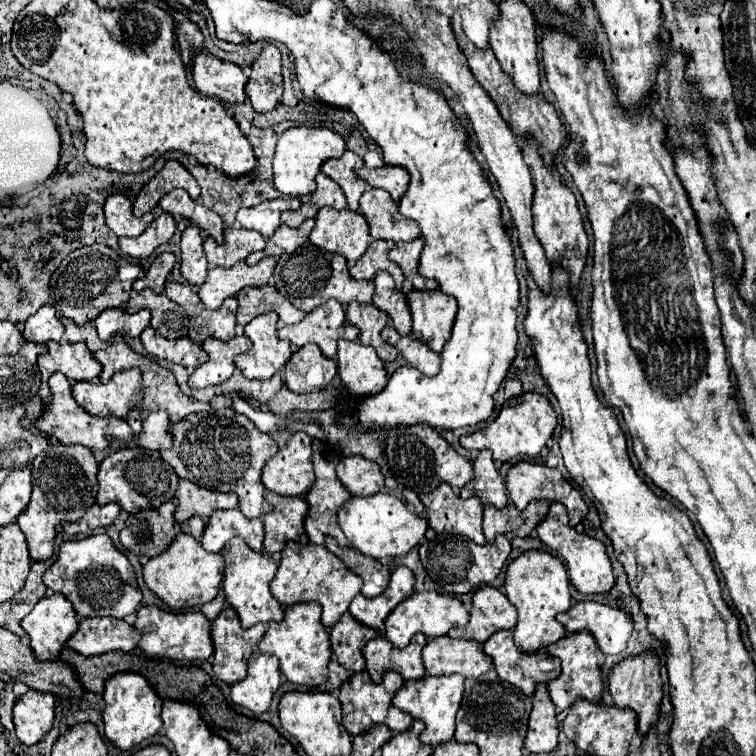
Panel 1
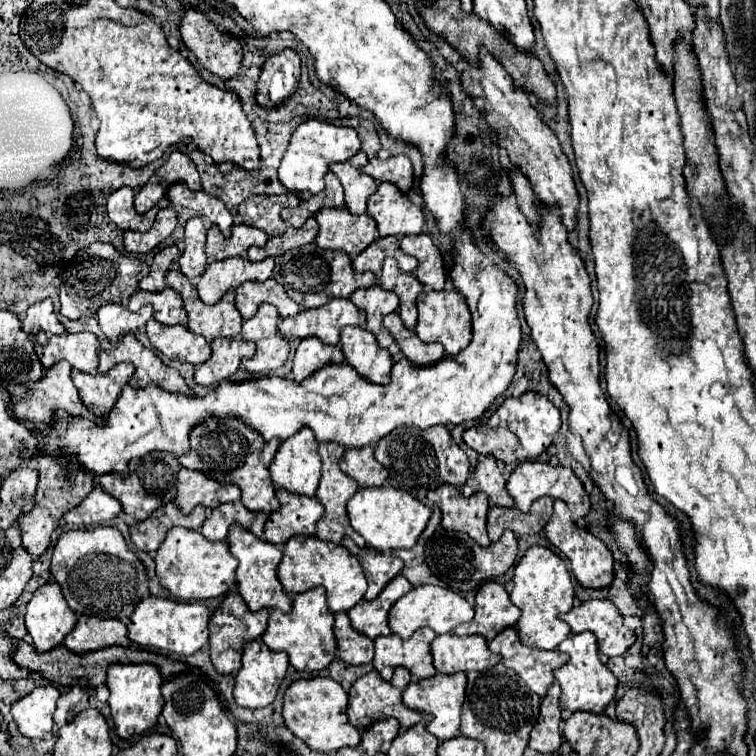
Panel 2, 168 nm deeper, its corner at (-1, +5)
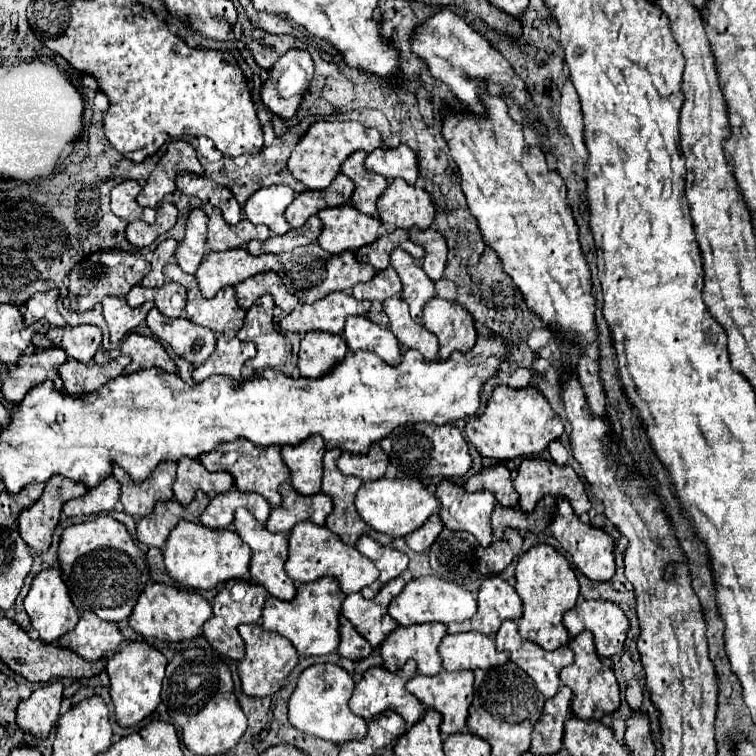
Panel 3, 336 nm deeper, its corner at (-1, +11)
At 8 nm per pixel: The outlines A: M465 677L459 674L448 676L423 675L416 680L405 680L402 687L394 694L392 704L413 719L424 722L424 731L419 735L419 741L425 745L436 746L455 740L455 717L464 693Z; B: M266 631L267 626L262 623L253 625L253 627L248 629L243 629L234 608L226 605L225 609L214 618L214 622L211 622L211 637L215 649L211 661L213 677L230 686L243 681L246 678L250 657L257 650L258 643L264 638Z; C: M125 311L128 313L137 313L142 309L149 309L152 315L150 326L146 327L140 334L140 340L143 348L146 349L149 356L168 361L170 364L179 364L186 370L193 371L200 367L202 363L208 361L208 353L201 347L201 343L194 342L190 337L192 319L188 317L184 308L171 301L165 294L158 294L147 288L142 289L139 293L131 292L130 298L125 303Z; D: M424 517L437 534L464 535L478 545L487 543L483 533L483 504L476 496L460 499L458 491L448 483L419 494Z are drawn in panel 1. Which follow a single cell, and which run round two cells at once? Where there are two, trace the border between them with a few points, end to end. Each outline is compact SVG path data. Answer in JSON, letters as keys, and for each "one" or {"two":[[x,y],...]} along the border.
{"A":"one","B":"one","C":{"two":[[150,326],[165,338],[189,336]]},"D":"one"}

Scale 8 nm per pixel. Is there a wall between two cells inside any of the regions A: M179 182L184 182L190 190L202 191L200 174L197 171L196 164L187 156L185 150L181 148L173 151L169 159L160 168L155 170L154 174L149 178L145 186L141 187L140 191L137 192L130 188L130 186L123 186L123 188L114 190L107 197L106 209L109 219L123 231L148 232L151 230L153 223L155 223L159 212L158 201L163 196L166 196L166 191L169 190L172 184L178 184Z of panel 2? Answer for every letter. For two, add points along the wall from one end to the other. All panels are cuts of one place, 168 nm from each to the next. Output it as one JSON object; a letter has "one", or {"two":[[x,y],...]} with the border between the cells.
{"A":{"two":[[137,192],[133,196],[133,206],[139,213],[144,213],[156,205]]}}

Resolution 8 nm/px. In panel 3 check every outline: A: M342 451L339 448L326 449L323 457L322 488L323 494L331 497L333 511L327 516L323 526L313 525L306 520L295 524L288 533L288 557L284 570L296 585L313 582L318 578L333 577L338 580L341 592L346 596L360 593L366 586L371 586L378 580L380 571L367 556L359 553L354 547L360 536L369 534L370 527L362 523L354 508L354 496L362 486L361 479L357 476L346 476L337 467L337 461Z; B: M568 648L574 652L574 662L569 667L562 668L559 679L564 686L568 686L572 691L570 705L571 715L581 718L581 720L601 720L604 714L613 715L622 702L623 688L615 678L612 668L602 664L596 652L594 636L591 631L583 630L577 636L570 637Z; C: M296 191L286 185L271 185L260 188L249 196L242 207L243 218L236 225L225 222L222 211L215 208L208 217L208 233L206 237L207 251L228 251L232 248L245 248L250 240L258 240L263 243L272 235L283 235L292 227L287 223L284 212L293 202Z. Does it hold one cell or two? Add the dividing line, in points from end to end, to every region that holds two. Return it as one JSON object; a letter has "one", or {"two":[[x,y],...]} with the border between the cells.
{"A":{"two":[[323,525],[342,541],[353,546]]},"B":"one","C":{"two":[[243,218],[245,217],[255,224],[264,224],[272,234]]}}

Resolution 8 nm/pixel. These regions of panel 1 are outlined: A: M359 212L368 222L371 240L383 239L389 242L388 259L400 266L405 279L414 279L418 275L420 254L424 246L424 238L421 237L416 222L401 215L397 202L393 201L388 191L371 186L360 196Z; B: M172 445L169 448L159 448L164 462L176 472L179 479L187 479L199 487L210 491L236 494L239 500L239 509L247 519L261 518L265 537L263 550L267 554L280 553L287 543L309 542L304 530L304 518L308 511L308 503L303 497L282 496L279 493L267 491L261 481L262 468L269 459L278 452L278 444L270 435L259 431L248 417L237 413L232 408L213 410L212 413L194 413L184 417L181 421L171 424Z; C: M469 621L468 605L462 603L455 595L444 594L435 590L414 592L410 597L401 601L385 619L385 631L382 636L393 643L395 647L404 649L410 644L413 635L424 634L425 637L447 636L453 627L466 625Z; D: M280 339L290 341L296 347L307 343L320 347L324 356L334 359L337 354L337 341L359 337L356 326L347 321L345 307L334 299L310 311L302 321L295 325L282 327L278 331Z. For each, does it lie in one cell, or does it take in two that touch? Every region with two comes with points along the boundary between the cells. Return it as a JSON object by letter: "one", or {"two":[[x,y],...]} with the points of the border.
{"A":{"two":[[420,237],[418,236],[408,241],[395,242],[390,245]]},"B":{"two":[[266,490],[264,492],[264,499],[272,508],[260,517]]},"C":"one","D":"one"}

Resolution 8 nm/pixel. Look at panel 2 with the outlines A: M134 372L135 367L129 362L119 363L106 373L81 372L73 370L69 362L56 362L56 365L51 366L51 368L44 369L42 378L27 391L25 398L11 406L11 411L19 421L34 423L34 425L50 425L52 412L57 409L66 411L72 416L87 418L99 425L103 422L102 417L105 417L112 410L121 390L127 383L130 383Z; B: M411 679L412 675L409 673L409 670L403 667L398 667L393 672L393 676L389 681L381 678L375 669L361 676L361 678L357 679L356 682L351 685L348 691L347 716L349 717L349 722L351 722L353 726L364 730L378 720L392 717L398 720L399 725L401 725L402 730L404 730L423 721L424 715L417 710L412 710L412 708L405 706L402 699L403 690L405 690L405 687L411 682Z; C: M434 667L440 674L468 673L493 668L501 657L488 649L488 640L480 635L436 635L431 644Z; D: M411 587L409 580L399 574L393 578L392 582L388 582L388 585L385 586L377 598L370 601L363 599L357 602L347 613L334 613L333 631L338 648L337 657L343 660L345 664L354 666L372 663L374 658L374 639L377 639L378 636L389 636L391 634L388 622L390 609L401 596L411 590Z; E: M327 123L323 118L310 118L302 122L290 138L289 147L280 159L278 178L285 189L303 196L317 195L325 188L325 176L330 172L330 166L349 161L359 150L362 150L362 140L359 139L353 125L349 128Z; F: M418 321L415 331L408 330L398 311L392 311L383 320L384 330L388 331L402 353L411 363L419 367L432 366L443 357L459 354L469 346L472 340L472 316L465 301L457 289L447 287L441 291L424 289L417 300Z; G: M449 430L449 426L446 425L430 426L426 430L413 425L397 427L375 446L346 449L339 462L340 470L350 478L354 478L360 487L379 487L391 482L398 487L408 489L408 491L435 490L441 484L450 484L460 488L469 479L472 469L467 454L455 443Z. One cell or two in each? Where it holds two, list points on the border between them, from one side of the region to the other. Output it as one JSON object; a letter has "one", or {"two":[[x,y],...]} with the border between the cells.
{"A":{"two":[[72,369],[70,371],[71,381],[82,404],[92,413],[101,417]]},"B":"one","C":"one","D":{"two":[[347,613],[350,624],[373,640]]},"E":"one","F":{"two":[[415,330],[415,333],[423,341],[438,342],[443,347],[446,356]]},"G":{"two":[[374,446],[374,457],[387,470],[389,481]]}}

